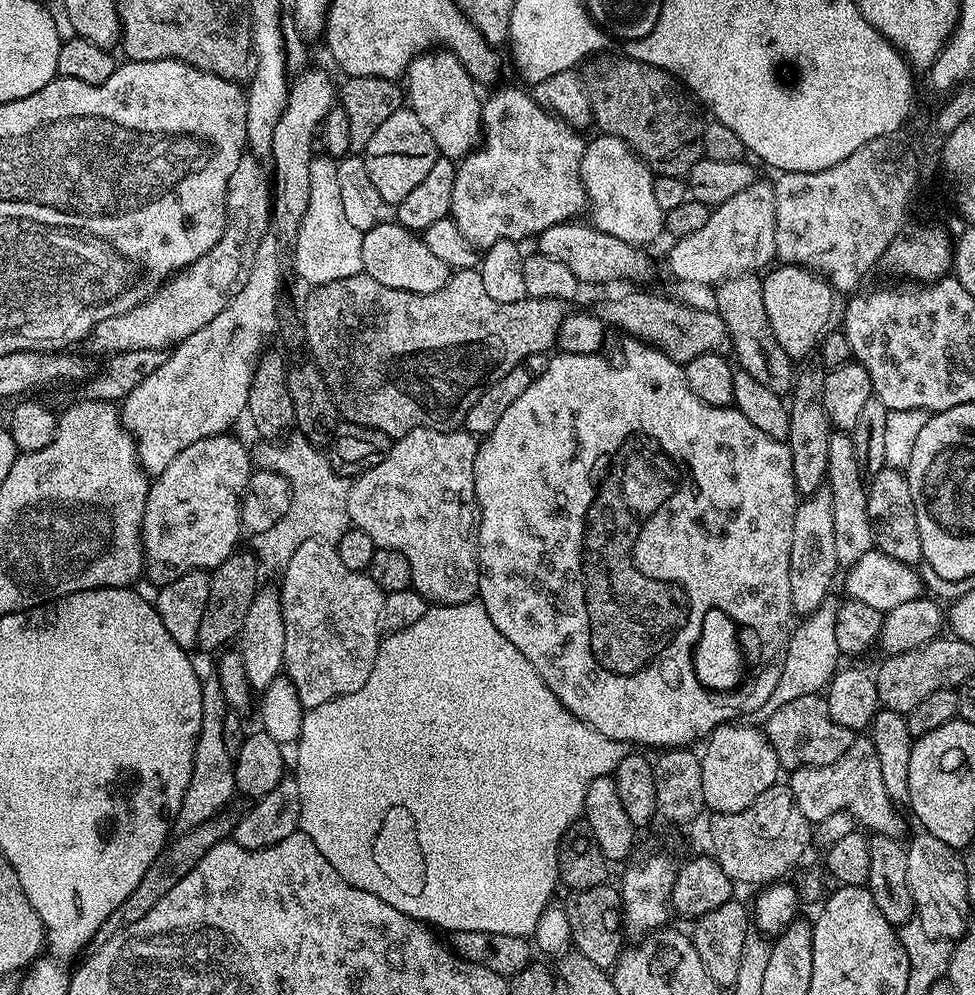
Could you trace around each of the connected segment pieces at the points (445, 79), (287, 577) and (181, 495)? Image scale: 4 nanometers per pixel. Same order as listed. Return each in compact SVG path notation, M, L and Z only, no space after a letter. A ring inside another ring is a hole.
M447 50L421 51L408 63L407 80L407 103L412 112L418 114L418 122L422 122L422 126L426 126L426 130L430 130L430 138L434 138L436 151L441 157L463 158L479 145L482 139L482 96L476 93L477 85L456 55Z
M307 540L302 542L302 546L298 546L298 550L294 550L294 554L289 556L287 563L283 565L284 581L278 584L280 594L280 605L282 606L282 626L286 636L286 650L284 651L284 667L287 680L296 691L296 696L300 707L304 710L309 708L317 708L322 706L322 702L330 702L334 698L342 698L346 694L354 694L354 690L360 690L366 685L366 678L370 676L370 672L374 669L376 655L379 652L382 639L382 629L380 619L382 618L382 602L386 593L372 581L372 577L367 572L355 572L350 570L350 566L342 563L342 558L338 558L335 547L327 540Z
M221 434L211 436L210 438L202 438L202 442L194 442L194 446L186 446L186 450L182 450L182 454L178 454L178 458L174 458L174 462L170 462L170 466L166 466L166 470L162 470L151 481L148 490L148 501L146 502L146 510L144 511L144 531L142 539L144 541L144 555L146 557L146 580L155 586L163 586L174 582L174 578L182 578L182 574L187 572L202 572L205 570L214 570L222 562L226 562L226 558L230 558L232 553L237 551L240 540L240 532L242 533L241 523L241 501L248 489L248 482L254 473L254 456L240 440L235 440L232 434Z

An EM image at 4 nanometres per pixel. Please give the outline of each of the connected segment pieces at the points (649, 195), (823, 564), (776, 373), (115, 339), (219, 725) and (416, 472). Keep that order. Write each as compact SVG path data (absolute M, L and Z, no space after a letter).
M597 135L597 140L589 139L580 163L580 179L588 191L591 207L596 207L596 220L601 232L610 234L628 244L648 246L665 231L666 213L654 198L654 173L626 142L616 136Z
M827 487L821 488L814 493L813 496L801 499L796 505L796 513L794 514L794 538L790 542L790 598L792 599L792 611L800 618L807 618L811 616L814 610L818 610L829 599L828 591L832 588L832 575L841 567L838 562L838 550L834 550L834 518L832 517L832 496L828 493Z
M749 274L743 278L737 278L729 283L719 285L715 289L716 304L714 303L714 308L728 323L734 356L740 359L739 367L745 372L754 374L754 378L758 378L758 382L762 382L762 386L768 386L770 390L779 394L788 394L794 387L798 372L792 369L793 357L788 356L786 350L782 350L782 346L778 344L778 338L774 338L774 330L770 330L770 317L766 314L766 305L762 303L762 283L759 279L756 279L755 275Z
M245 154L234 174L230 174L228 226L224 229L222 239L189 268L171 277L151 300L101 324L91 337L90 344L107 354L143 348L167 349L194 334L194 330L202 330L206 322L218 318L218 314L222 314L222 310L238 295L242 286L246 286L246 278L250 278L250 270L257 260L256 251L268 232L273 199L269 173L268 176L264 173L263 166L252 154Z
M208 678L202 684L202 726L198 734L198 742L194 746L194 766L190 774L190 786L186 790L186 798L182 798L182 810L178 810L178 818L174 825L177 833L183 834L202 826L204 822L217 816L229 807L232 796L237 795L234 778L234 755L226 750L225 739L222 738L223 719L229 711L226 698L222 696L222 686L214 678Z
M415 428L410 430L410 434L399 437L393 443L390 454L386 454L386 458L382 458L382 462L378 462L378 466L374 466L370 470L366 470L361 476L355 477L351 481L348 489L348 518L355 527L366 530L366 534L370 534L370 538L374 538L377 548L389 548L390 550L398 550L398 554L406 554L406 562L410 562L410 574L412 575L412 587L416 589L418 594L422 594L424 599L431 602L433 605L438 604L467 604L477 599L480 590L480 559L476 557L476 530L478 527L478 509L476 507L476 491L474 490L474 458L480 449L477 437L471 432L463 430L453 430L451 432L439 432L433 428Z

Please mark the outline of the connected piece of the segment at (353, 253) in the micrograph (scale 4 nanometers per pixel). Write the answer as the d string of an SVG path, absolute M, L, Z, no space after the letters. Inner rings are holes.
M326 154L313 157L310 166L310 202L292 250L292 266L308 286L320 287L342 278L359 276L363 273L362 236L343 213L339 193L337 161Z

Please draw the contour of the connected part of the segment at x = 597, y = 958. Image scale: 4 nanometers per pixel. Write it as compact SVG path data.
M611 883L590 886L590 890L569 891L568 901L563 901L566 918L570 922L570 934L575 951L581 952L594 966L605 970L615 969L625 951L624 903L619 887Z

